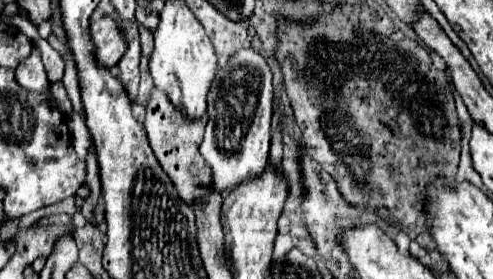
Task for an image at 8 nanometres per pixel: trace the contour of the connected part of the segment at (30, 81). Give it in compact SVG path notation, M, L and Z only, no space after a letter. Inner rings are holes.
M38 45L32 47L30 57L26 57L26 61L22 61L16 69L16 81L30 91L46 91L48 89L48 77L40 59L40 49Z

